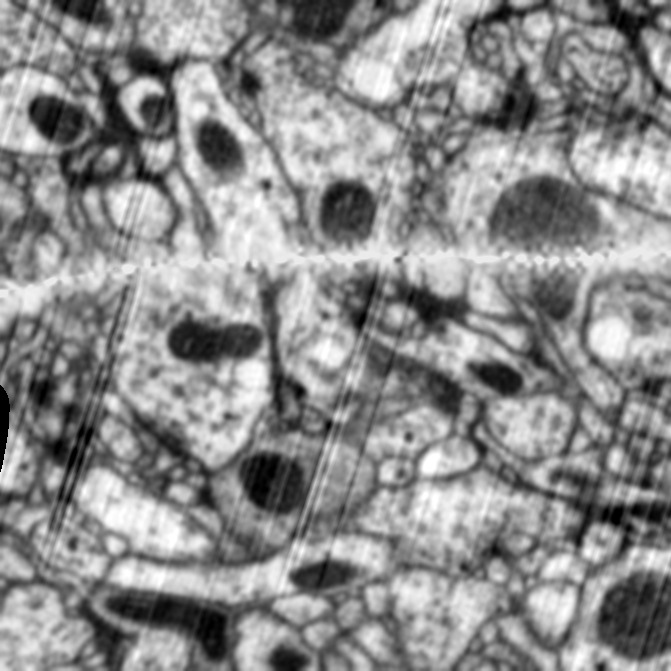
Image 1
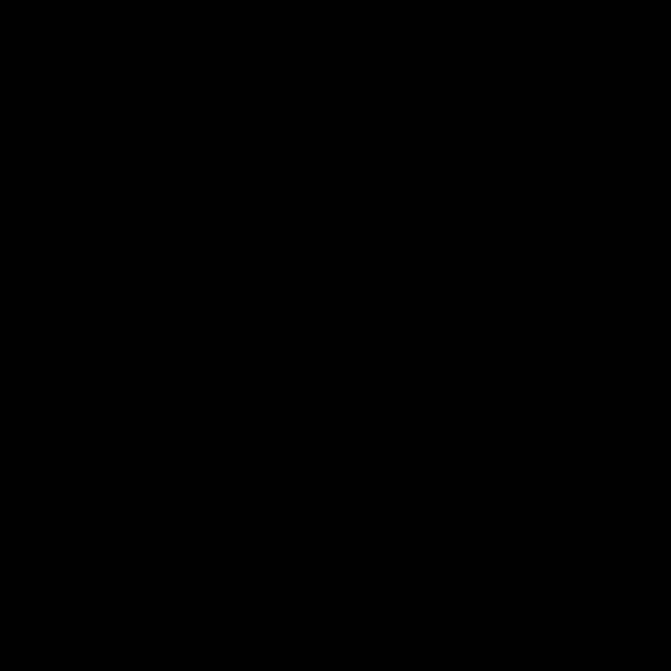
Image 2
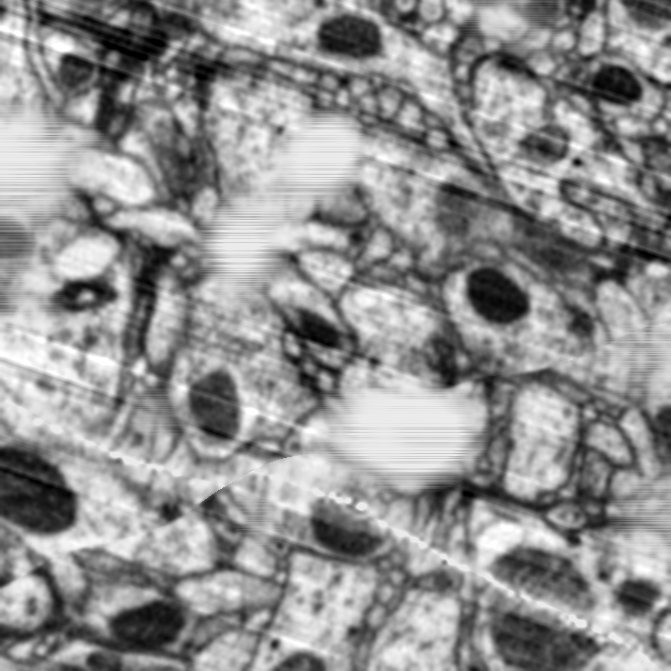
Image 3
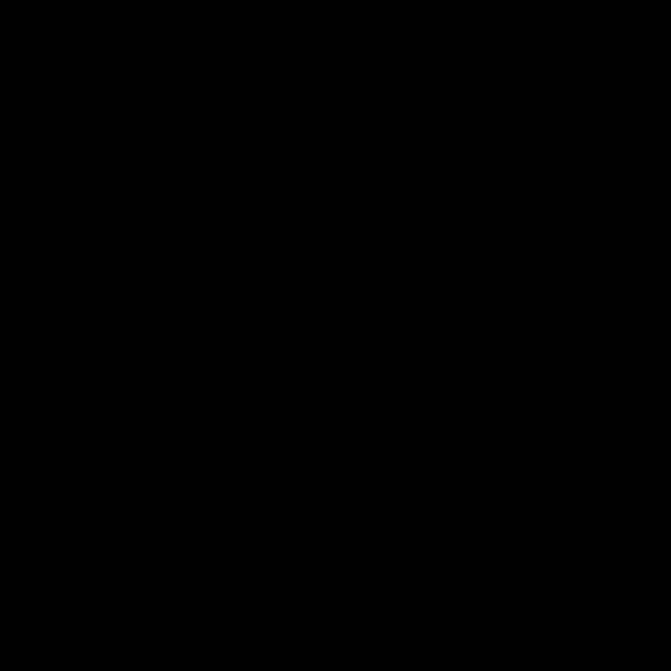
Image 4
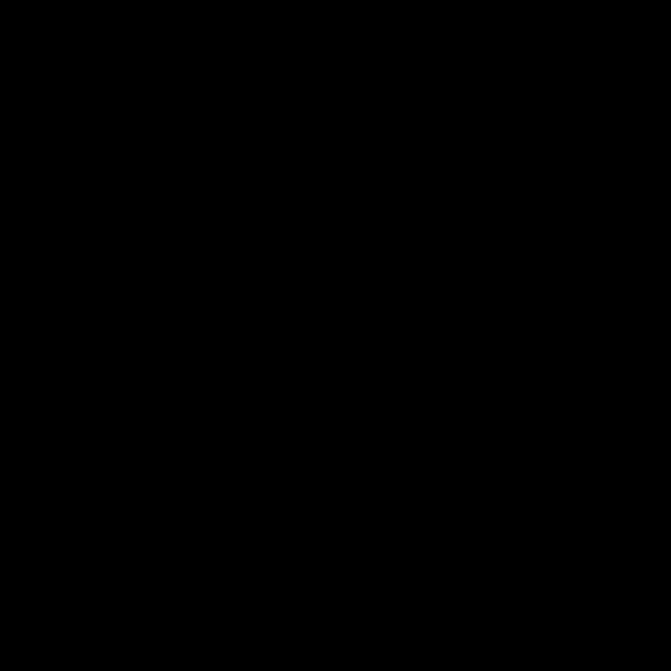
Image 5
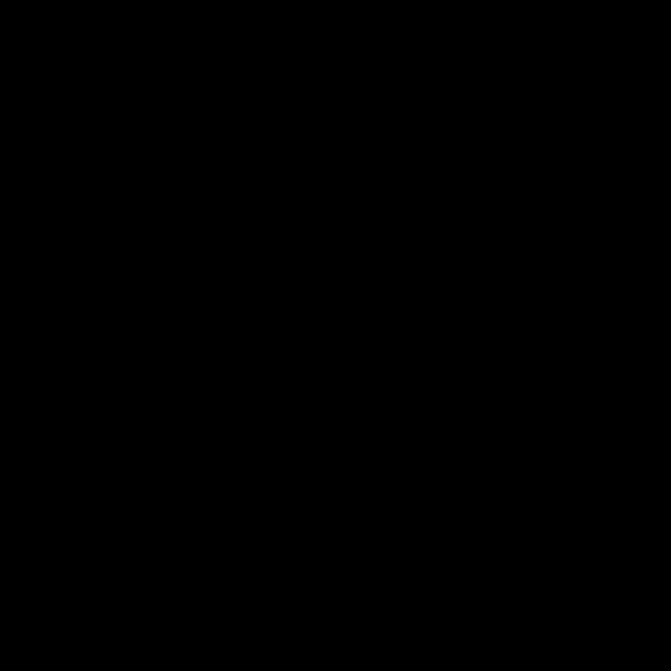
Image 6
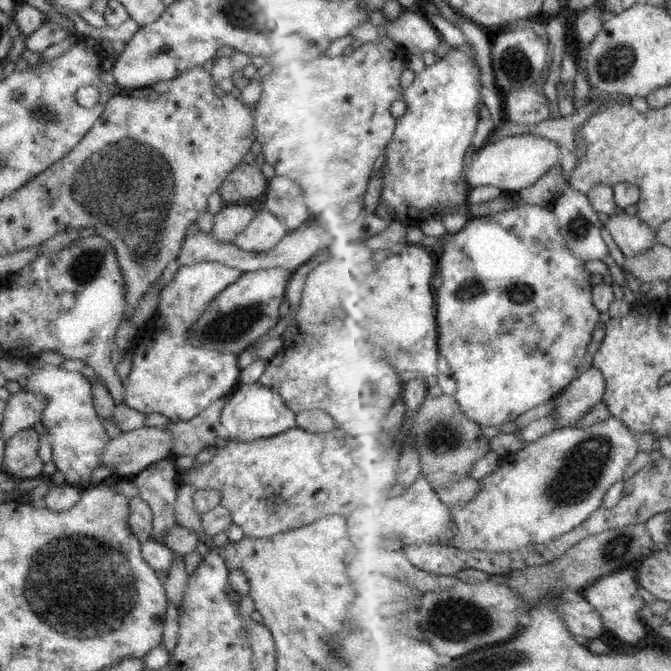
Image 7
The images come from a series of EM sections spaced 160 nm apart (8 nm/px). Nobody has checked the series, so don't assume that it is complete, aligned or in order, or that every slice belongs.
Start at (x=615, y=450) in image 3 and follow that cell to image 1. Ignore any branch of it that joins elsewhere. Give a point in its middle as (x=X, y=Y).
(x=633, y=416)

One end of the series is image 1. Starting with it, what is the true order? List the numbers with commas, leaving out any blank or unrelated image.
1, 7, 3

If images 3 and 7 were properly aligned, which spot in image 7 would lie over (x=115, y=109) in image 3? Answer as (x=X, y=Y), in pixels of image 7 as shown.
(x=478, y=103)

